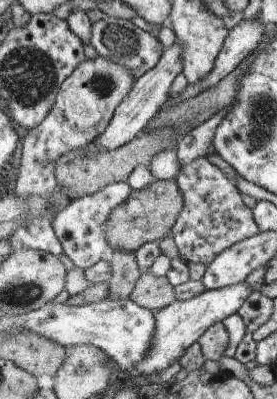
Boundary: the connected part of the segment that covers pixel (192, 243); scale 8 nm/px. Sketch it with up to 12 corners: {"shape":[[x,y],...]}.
{"shape":[[205,158],[174,179],[185,209],[171,236],[207,266],[260,233],[241,192]]}

